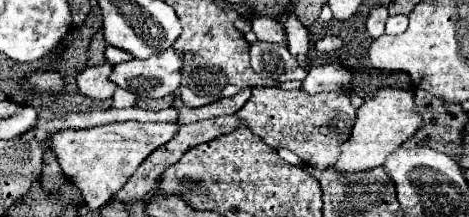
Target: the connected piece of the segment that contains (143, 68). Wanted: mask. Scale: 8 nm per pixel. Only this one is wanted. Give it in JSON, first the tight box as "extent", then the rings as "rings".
{"extent":[110,48,184,98],"rings":[[[168,48],[146,60],[130,60],[116,64],[110,78],[120,88],[130,90],[138,98],[164,98],[180,88],[184,54]]]}

